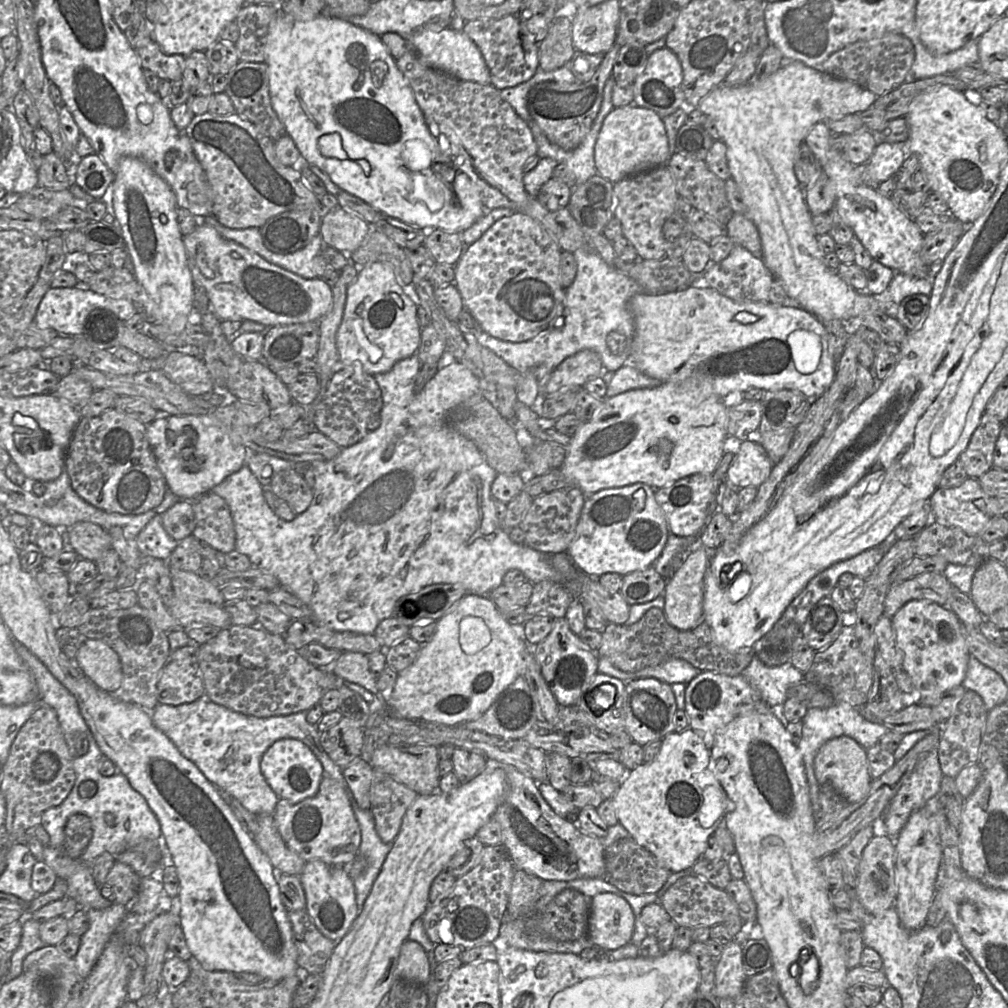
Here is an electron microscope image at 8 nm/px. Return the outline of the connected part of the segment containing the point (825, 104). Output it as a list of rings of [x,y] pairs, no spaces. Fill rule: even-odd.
[[[783,56],[781,67],[763,80],[741,86],[720,85],[701,99],[696,108],[712,117],[720,140],[726,145],[726,158],[731,178],[735,181],[747,209],[747,218],[757,227],[762,247],[761,258],[782,285],[789,299],[820,320],[841,320],[855,327],[858,317],[867,311],[881,311],[895,316],[898,305],[885,295],[860,293],[847,284],[840,275],[824,262],[818,245],[818,235],[812,224],[812,214],[804,199],[804,188],[794,172],[799,146],[811,128],[823,120],[840,120],[846,115],[861,113],[870,108],[878,96],[858,84],[833,77],[797,60]]]

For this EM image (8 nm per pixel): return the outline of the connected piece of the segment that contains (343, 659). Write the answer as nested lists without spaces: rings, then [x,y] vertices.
[[[342,651],[330,669],[339,680],[358,684],[376,695],[377,699],[383,698],[382,692],[377,689],[377,681],[369,669],[366,654]]]

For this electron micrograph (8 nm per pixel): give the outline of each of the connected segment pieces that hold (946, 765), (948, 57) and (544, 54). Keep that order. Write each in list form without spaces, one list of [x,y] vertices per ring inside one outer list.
[[[966,690],[952,716],[938,724],[941,731],[938,759],[943,776],[955,778],[964,767],[978,762],[987,712],[982,698],[974,691]]]
[[[978,39],[967,42],[961,48],[942,55],[933,55],[921,42],[913,45],[915,58],[906,82],[913,82],[941,74],[953,74],[956,70],[978,62]]]
[[[554,16],[546,37],[538,44],[538,69],[549,72],[565,66],[574,50],[572,19]]]

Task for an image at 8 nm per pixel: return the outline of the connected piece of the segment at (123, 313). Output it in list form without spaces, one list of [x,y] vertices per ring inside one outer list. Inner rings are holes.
[[[78,285],[73,288],[50,287],[39,304],[34,323],[41,329],[53,328],[59,333],[59,336],[78,337],[83,335],[88,315],[97,308],[111,311],[122,321],[128,320],[132,315],[137,313],[134,305],[129,300],[114,299],[97,294],[85,286]]]

